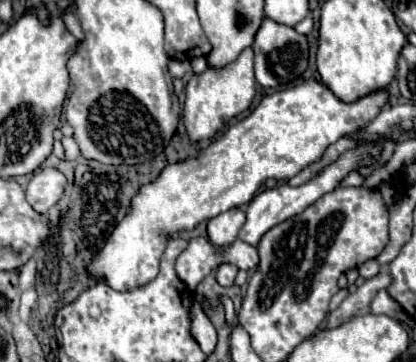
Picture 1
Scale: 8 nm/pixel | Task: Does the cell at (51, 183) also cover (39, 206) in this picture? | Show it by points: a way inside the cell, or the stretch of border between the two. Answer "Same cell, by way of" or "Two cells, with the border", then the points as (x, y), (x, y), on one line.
Same cell, by way of (49, 196)

